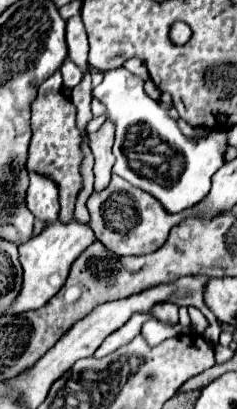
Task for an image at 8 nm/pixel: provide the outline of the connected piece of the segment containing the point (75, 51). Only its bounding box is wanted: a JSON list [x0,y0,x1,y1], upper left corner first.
[67,17,87,69]

